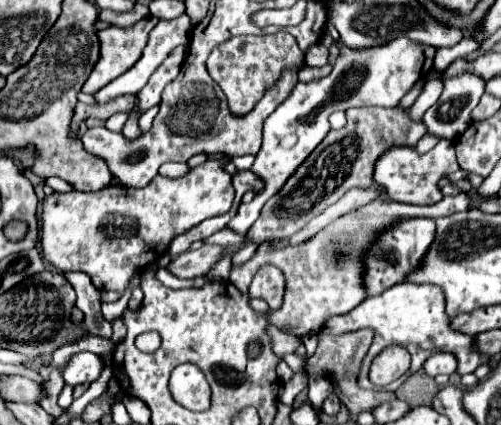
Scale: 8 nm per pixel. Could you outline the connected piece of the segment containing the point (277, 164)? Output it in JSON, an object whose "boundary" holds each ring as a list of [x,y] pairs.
{"boundary":[[[399,36],[397,40],[391,40],[387,44],[381,46],[373,46],[373,48],[349,48],[349,46],[341,46],[339,56],[335,60],[333,70],[321,78],[321,80],[311,80],[311,82],[299,82],[289,100],[285,100],[283,104],[277,106],[277,110],[265,120],[263,126],[263,144],[261,150],[251,166],[251,170],[263,178],[265,188],[255,194],[251,204],[241,204],[239,212],[235,214],[235,218],[229,222],[229,228],[233,228],[233,232],[243,234],[251,228],[251,224],[259,218],[259,212],[263,208],[263,204],[267,202],[267,198],[271,198],[273,194],[279,192],[279,188],[285,184],[285,180],[305,162],[305,158],[317,148],[317,144],[325,138],[325,134],[329,132],[329,116],[337,110],[347,110],[351,106],[383,106],[383,108],[393,108],[397,106],[397,102],[413,88],[413,84],[425,76],[425,72],[429,72],[433,68],[433,48],[425,46],[421,42],[409,40],[405,36]]]}

